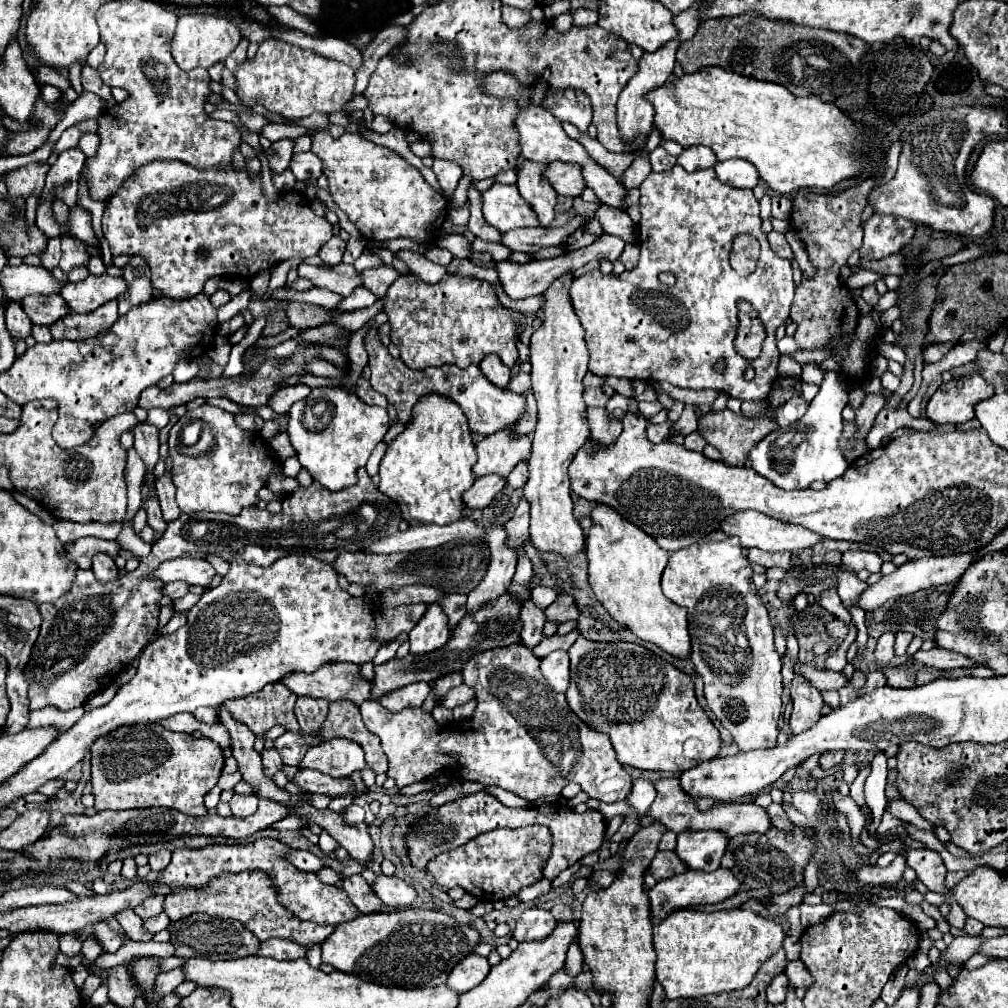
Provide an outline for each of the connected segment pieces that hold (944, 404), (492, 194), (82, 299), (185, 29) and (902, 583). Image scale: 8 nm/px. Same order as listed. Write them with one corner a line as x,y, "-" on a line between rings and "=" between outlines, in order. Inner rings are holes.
969,374
963,378
953,378
943,382
927,404
927,416
935,424
961,424
975,418
975,406
989,400
995,394
993,384
989,384
979,374
=
495,184
483,192
483,216
501,232
513,228
538,227
540,223
515,184
=
109,274
87,276
81,282
67,282
63,286
61,298
73,312
93,312
101,304
115,300
121,292
125,292
127,284
123,278
113,278
=
183,14
179,16
175,36
171,40
171,54
177,66
185,72
193,68
211,68
217,62
223,62
227,54
235,50
241,40
241,32
227,18
219,18
213,14
=
967,552
963,556
931,556
931,558
923,558
923,560
909,560
903,566
899,566
893,574
881,576
879,582
867,586
853,604
859,606
859,608
863,608
865,612
873,612
873,610
881,608
891,598
907,596
907,594
913,594
913,592
923,590
923,588
931,588
931,586
953,582
953,580
957,580
957,578
963,576
963,572
971,564
973,556
975,556
975,552

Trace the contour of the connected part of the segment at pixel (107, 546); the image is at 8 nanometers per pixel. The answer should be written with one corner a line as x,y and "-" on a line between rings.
79,538
71,544
63,544
65,548
65,558
75,562
77,568
91,568
91,558
93,554
99,554
99,552
105,552
109,556
117,556
119,554
119,544
117,542
109,542
109,540
101,540
101,538

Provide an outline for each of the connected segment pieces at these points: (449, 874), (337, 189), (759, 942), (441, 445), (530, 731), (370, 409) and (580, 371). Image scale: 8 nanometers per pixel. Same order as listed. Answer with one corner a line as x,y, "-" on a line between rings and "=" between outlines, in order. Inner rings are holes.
543,826
527,828
497,828
479,838
459,846
451,852
439,854
427,864
427,872
433,874
435,884
441,888
461,886
481,902
507,900
515,896
523,886
531,886
543,878
541,868
551,852
551,834
=
321,130
315,136
311,136
311,140
313,140
311,152
315,152
323,160
323,174
329,178
329,190
333,200
349,216
349,220
359,228
359,232
365,238
385,242
385,240
407,236
419,244
433,242
433,238
437,236
439,228
447,218
447,200
425,182
425,178
415,166
407,164
407,160
395,154
393,150
385,146
377,146
365,140
363,136
351,132
343,134
341,138
331,138
329,130
=
675,910
665,920
653,922
657,980
667,998
699,998
741,990
753,980
759,966
783,946
783,938
785,934
777,922
751,910
=
431,394
429,400
419,400
415,420
389,444
379,468
379,490
399,504
401,516
409,524
451,524
465,518
461,496
475,482
471,470
475,462
477,452
461,408
=
512,644
508,647
493,648
477,652
463,666
463,682
475,690
477,708
471,720
463,724
437,724
431,712
423,708
405,708
401,712
387,712
377,700
363,704
361,716
369,732
381,738
383,752
389,760
387,776
391,776
397,788
403,788
413,782
427,780
435,772
447,772
459,776
461,780
479,782
483,786
501,786
519,798
535,802
537,798
559,796
569,782
577,782
589,798
597,798
605,804
625,800
633,788
633,780
627,770
617,762
611,742
601,732
587,728
575,716
565,700
565,694
551,690
547,680
539,670
539,660
523,644
-
545,730
553,730
555,736
543,736
=
315,388
305,400
291,406
287,434
301,466
311,478
337,492
357,482
357,470
367,464
387,428
389,416
385,408
369,406
345,388
=
567,272
543,292
543,322
529,340
531,348
531,390
537,400
537,428
533,434
533,454
529,458
529,480
523,488
531,504
531,542
541,552
577,554
585,548
579,522
573,516
571,488
567,468
579,448
587,442
591,430
585,418
583,376
587,374
589,352
583,340
583,326
573,310
569,286
575,274

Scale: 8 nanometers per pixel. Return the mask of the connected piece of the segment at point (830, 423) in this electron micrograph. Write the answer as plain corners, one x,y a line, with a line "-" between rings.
823,370
823,382
807,414
789,428
779,428
767,434
749,452
751,468
783,490
809,488
809,484
815,480
831,482
843,476
843,472
849,468
847,460
839,452
839,436
843,432
841,410
845,408
845,404
847,404
847,384
843,376
833,370

